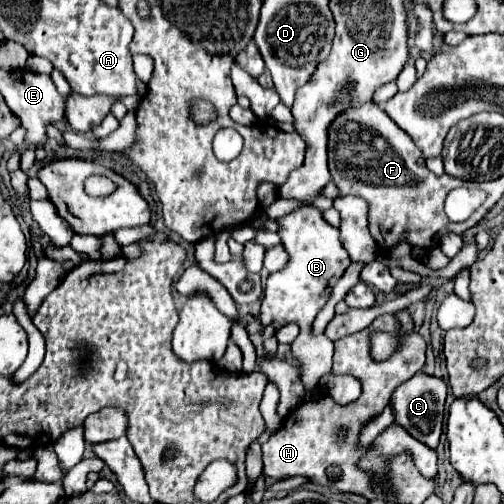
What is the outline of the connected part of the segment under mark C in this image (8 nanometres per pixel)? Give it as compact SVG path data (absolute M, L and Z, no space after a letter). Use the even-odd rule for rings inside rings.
M415 373L409 381L401 383L389 401L389 407L393 409L395 423L399 423L411 437L417 441L425 443L427 447L435 449L439 445L441 437L441 427L443 427L443 405L445 405L445 395L447 395L447 385L443 379L425 375L425 373Z

